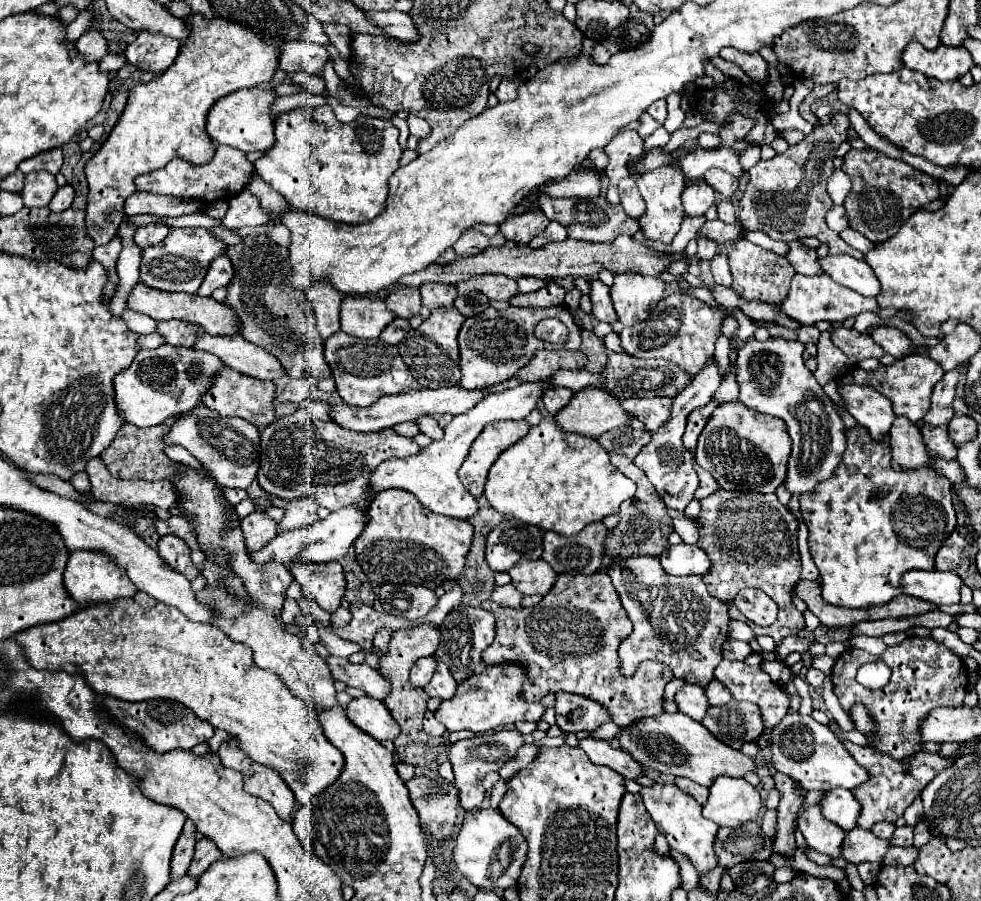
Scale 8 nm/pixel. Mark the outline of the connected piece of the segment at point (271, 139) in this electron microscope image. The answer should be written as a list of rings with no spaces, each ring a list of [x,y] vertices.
[[[248,88],[220,98],[208,114],[206,128],[210,138],[214,140],[214,144],[226,144],[246,154],[258,152],[258,150],[270,150],[276,142],[276,136],[274,136],[276,114],[272,112],[274,100],[276,100],[276,94],[270,88]]]

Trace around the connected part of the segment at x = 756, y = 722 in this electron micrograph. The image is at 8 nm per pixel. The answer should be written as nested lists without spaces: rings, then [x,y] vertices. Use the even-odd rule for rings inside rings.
[[[736,702],[734,706],[712,706],[702,724],[724,744],[742,748],[742,744],[764,734],[760,708],[752,702]]]

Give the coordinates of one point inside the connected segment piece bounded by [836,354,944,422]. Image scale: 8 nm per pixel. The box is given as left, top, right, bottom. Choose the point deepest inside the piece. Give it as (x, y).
(908, 383)

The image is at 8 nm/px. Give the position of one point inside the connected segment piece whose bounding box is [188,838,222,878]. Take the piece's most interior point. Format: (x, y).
(207, 852)

